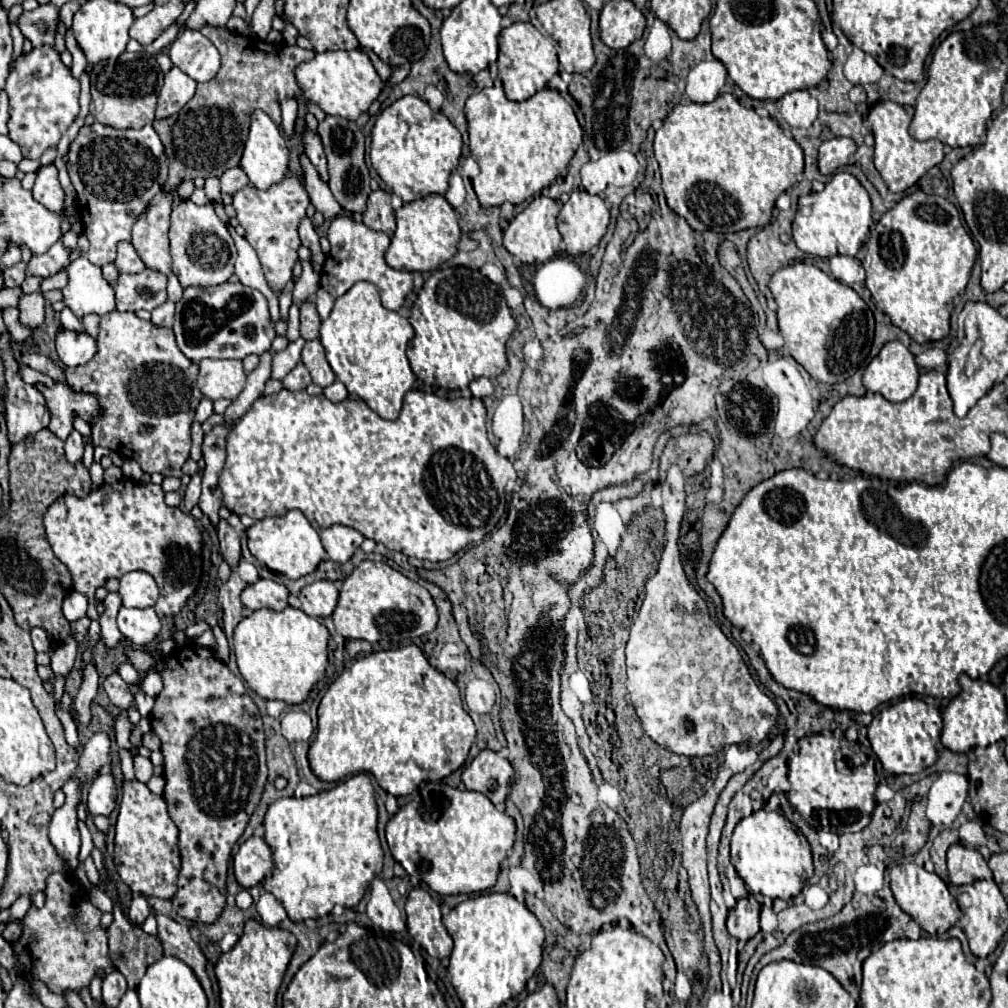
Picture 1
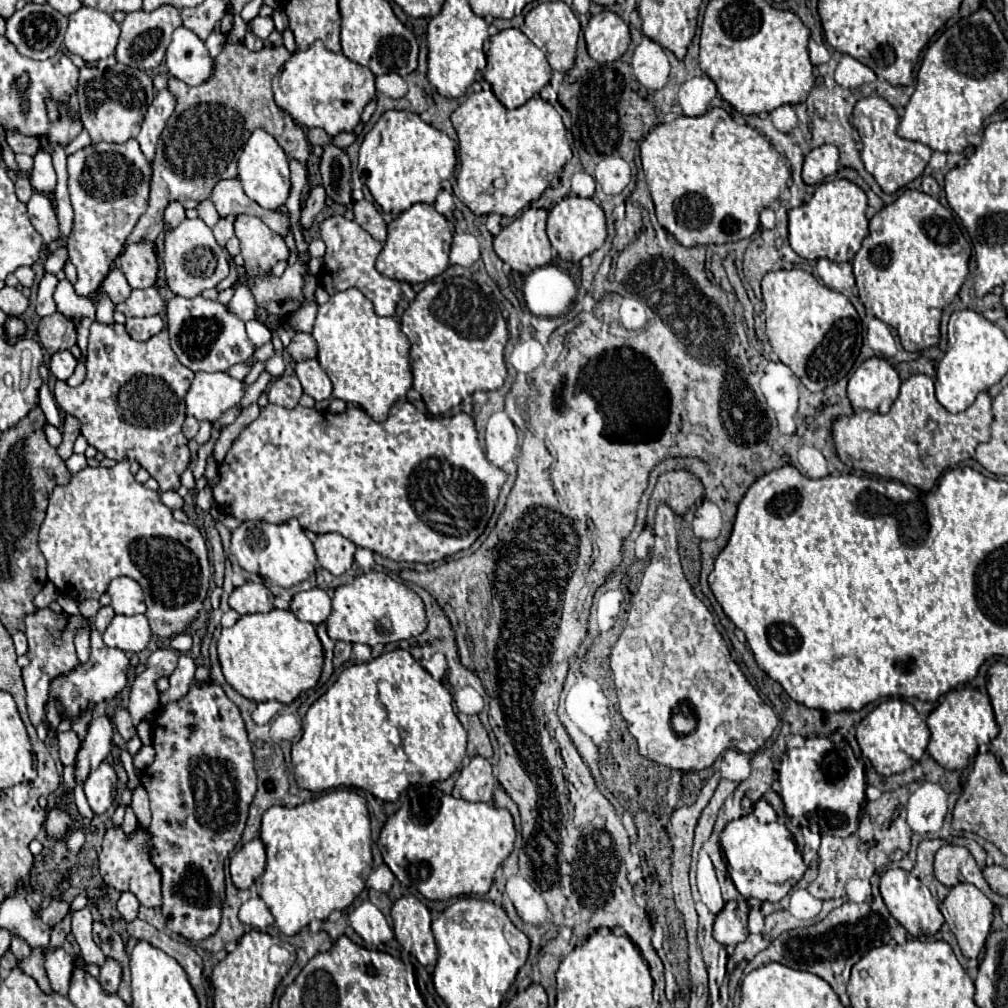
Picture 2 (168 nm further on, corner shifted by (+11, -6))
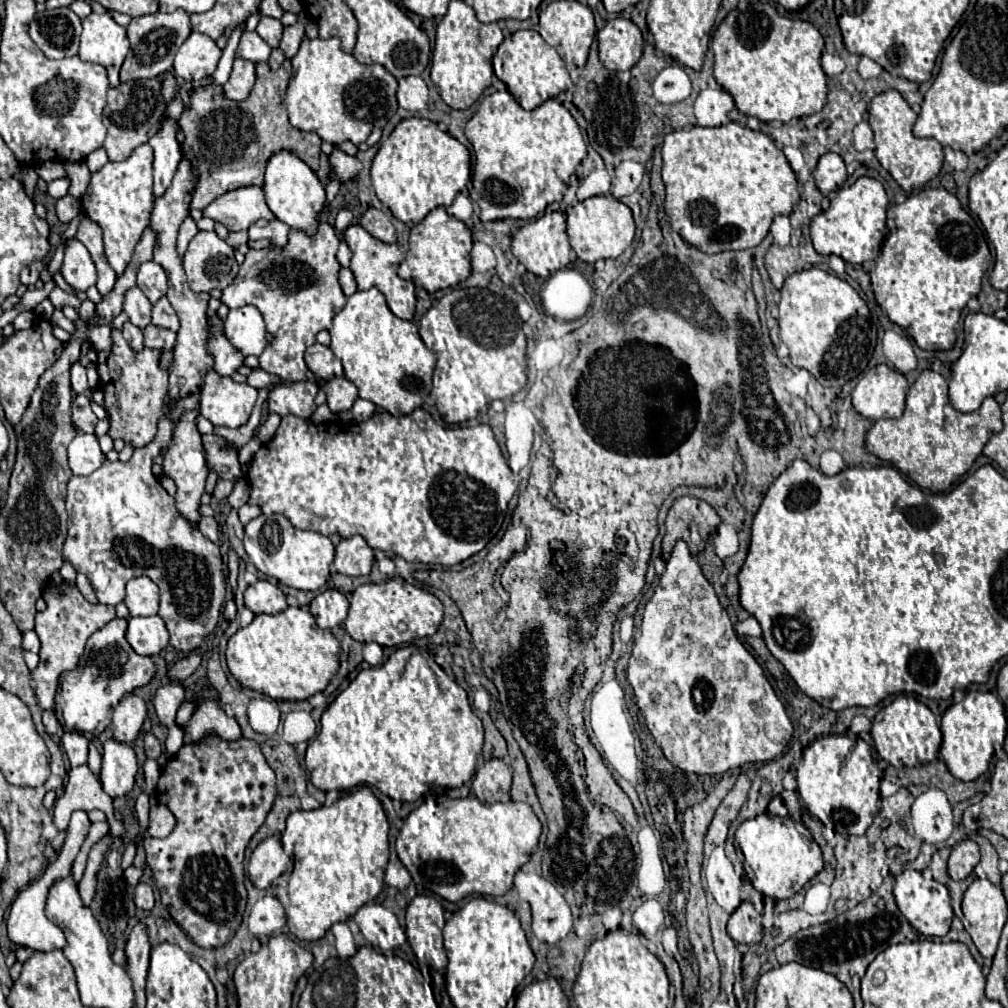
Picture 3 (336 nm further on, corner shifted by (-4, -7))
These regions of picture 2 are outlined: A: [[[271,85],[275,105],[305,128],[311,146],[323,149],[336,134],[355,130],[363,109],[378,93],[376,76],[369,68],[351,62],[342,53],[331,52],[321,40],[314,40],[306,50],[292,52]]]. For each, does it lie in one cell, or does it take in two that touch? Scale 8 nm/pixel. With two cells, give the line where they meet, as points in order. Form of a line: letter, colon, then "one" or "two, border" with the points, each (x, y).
A: two, border (306, 130), (312, 127), (320, 127), (330, 138)

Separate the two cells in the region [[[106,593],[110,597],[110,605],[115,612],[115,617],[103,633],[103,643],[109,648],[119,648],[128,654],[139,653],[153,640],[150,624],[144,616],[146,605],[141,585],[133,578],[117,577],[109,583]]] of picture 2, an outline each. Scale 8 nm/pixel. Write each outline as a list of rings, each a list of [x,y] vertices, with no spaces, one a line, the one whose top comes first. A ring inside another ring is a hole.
[[[123,576],[113,579],[106,593],[115,615],[134,616],[146,612],[143,590],[133,578]]]
[[[144,614],[116,615],[103,633],[103,643],[128,654],[139,653],[153,640],[150,624]]]

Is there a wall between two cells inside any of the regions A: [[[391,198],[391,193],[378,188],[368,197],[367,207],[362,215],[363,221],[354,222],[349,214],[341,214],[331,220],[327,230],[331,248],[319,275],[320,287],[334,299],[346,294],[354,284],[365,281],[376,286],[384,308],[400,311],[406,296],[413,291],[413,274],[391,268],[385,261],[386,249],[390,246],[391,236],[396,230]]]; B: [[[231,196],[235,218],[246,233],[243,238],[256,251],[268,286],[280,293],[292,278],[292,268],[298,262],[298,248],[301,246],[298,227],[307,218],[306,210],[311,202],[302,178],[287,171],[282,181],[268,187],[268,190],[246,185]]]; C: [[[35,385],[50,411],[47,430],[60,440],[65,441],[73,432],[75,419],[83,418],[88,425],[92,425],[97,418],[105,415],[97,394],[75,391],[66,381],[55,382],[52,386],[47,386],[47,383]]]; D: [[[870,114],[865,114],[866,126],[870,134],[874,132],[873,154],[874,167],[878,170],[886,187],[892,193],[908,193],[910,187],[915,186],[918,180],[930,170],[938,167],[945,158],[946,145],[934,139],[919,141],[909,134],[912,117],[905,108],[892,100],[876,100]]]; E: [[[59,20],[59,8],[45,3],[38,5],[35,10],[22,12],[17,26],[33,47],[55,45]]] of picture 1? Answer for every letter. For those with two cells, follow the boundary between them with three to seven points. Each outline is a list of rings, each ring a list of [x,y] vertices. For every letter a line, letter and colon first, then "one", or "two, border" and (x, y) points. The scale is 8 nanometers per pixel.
A: two, border (362, 223), (373, 229), (383, 231), (390, 237)
B: one
C: one
D: one
E: one

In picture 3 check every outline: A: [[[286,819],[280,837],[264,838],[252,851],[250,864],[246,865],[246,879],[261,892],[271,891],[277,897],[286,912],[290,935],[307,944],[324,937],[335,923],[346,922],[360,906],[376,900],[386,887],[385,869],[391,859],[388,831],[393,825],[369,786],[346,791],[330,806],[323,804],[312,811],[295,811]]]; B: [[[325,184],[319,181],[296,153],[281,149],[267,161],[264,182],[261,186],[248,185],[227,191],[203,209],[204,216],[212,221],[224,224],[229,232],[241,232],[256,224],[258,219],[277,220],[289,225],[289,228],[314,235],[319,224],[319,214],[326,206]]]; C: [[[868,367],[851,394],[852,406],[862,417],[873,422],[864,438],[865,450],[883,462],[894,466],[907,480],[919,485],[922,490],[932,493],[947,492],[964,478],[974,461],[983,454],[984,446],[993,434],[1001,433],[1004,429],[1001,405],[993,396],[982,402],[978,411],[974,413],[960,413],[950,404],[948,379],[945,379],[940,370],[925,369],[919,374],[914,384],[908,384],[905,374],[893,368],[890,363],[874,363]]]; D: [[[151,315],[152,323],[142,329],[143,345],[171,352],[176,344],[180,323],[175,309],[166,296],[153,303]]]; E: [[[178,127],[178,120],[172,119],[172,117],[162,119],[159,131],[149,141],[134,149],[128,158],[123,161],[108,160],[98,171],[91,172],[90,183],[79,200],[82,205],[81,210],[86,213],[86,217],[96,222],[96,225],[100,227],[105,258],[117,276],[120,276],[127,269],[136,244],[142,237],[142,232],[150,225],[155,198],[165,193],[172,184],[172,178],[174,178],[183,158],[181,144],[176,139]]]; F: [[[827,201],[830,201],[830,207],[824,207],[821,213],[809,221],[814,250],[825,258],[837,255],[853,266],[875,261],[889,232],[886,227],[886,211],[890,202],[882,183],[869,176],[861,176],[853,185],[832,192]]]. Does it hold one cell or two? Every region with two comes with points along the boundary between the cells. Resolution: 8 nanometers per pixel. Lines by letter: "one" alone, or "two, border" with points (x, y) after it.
A: two, border (280, 837), (281, 847), (290, 857), (292, 863), (271, 883), (270, 890)
B: two, border (261, 186), (265, 202), (275, 217)
C: two, border (911, 385), (907, 390), (904, 409), (901, 415), (897, 418), (878, 418), (873, 422)
D: two, border (151, 323), (171, 328), (176, 332)
E: two, border (146, 142), (152, 150), (152, 192), (155, 197)
F: one

